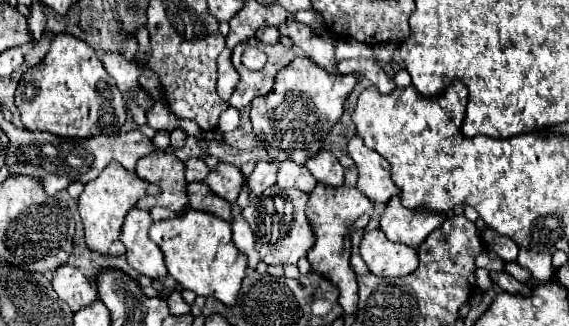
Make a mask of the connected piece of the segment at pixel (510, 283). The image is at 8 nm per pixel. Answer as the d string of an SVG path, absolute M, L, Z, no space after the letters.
M501 271L501 273L493 273L491 279L507 293L515 293L515 295L527 295L531 293L531 285L529 283L521 283L517 281L513 275L509 275L507 271Z

